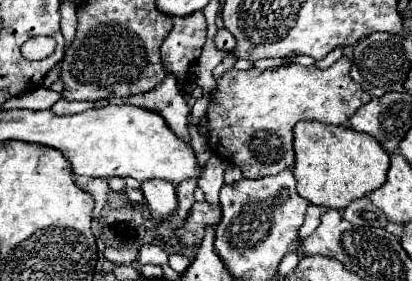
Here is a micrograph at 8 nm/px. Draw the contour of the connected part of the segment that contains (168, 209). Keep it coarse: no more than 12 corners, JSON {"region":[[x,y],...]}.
{"region":[[143,181],[141,191],[157,225],[175,213],[173,183]]}

